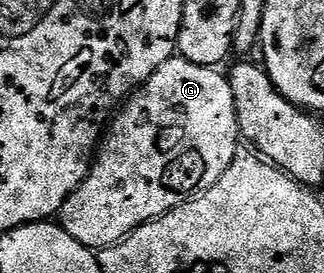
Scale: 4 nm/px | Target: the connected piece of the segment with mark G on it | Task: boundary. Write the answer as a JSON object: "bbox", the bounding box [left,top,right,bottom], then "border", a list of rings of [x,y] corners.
{"bbox":[58,55,241,251],"border":[[[176,55],[170,57],[144,85],[139,86],[131,94],[126,104],[118,110],[117,116],[110,122],[109,132],[102,138],[97,160],[92,164],[89,175],[83,180],[81,187],[77,187],[77,191],[73,191],[73,195],[69,195],[69,199],[65,199],[65,203],[58,211],[58,224],[62,225],[64,231],[69,235],[73,235],[73,239],[77,239],[77,243],[81,243],[86,249],[92,251],[108,249],[109,246],[117,244],[118,241],[124,241],[134,229],[139,229],[145,223],[155,220],[156,217],[163,217],[169,211],[195,200],[199,194],[209,187],[213,187],[213,183],[217,183],[217,179],[221,179],[221,175],[225,175],[229,163],[233,163],[236,153],[240,152],[241,138],[237,123],[237,111],[233,103],[231,82],[224,74],[222,77],[219,72],[218,68],[210,65],[198,65]]]}

